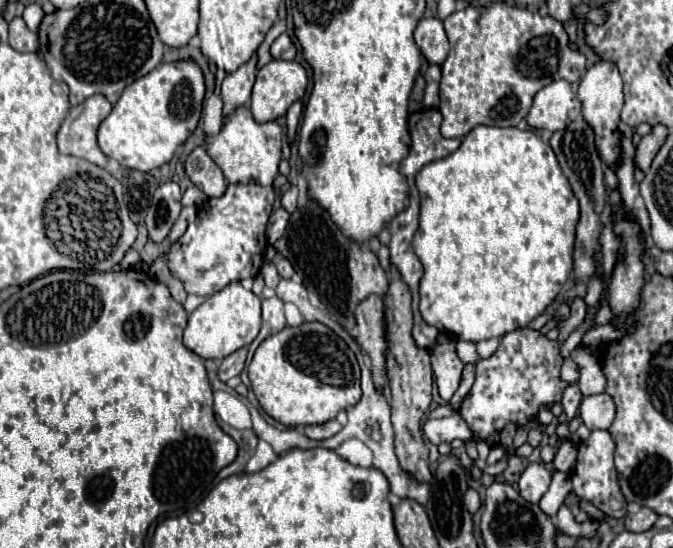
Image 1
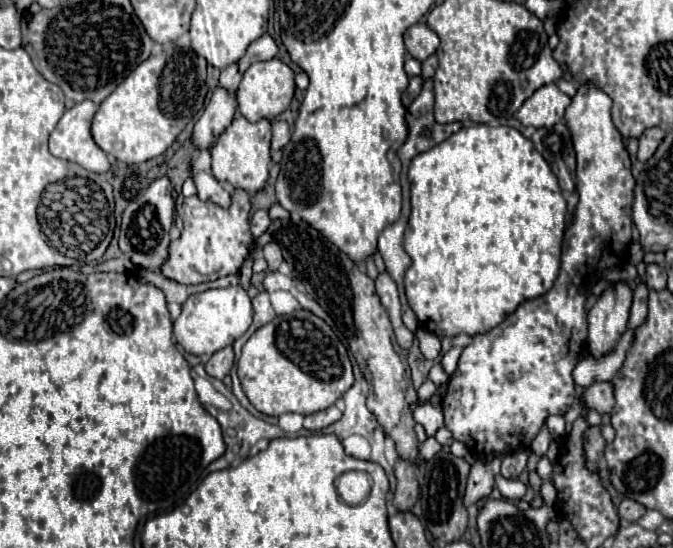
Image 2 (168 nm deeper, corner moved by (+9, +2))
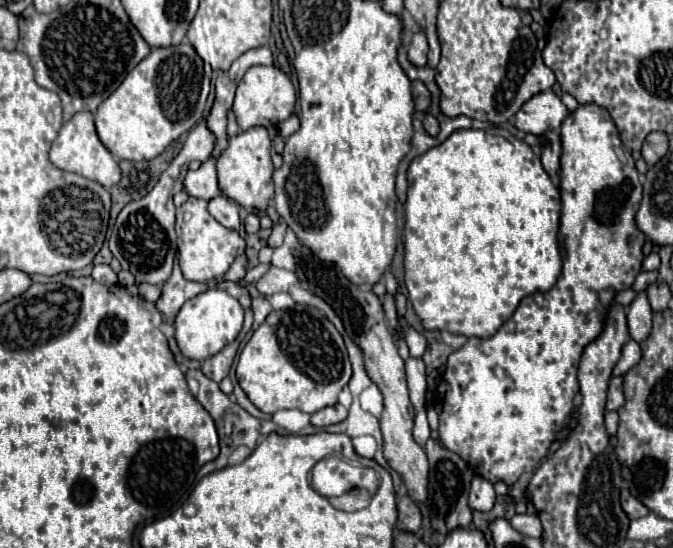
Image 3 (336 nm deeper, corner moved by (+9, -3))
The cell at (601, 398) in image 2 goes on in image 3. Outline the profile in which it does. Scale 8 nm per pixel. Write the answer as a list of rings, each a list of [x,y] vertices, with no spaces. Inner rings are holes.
[[[613,377],[609,381],[609,391],[607,391],[607,409],[615,411],[625,403],[623,397],[623,377]]]

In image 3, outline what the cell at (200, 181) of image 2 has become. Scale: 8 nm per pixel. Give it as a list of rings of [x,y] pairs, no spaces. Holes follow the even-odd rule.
[[[219,195],[217,199],[209,201],[209,213],[227,229],[239,231],[241,219],[239,219],[239,205],[235,207],[235,201]]]

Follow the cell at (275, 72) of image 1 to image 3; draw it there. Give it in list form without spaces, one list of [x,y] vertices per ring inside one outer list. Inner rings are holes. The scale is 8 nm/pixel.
[[[255,65],[243,75],[243,79],[237,87],[235,101],[233,101],[233,113],[243,131],[257,127],[257,125],[273,127],[293,115],[295,103],[297,103],[295,87],[291,83],[291,79],[281,69],[277,69],[275,65],[269,65],[269,67]]]

